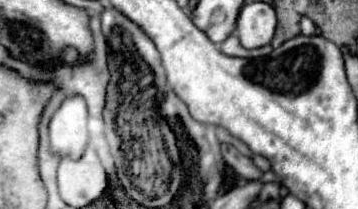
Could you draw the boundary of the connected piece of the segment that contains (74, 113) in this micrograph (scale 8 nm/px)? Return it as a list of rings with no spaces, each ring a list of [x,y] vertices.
[[[66,96],[48,124],[50,152],[78,160],[88,144],[88,110],[82,96]]]

